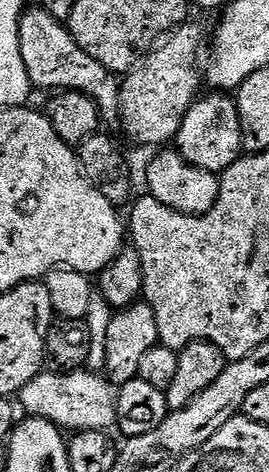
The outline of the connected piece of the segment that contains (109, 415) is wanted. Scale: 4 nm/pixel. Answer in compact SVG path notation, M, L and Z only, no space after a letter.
M89 369L68 373L46 370L44 373L35 376L20 391L20 399L21 407L25 410L26 416L46 419L69 433L78 431L108 432L117 422L114 388L108 378L102 377Z

